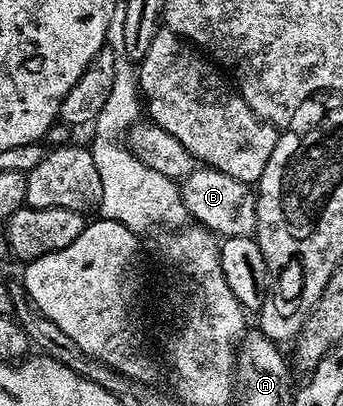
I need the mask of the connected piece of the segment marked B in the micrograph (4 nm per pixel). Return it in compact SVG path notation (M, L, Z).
M196 167L189 176L182 178L179 194L187 208L188 218L195 217L202 228L225 237L250 237L255 232L257 211L256 190L248 182L238 181L210 167Z

